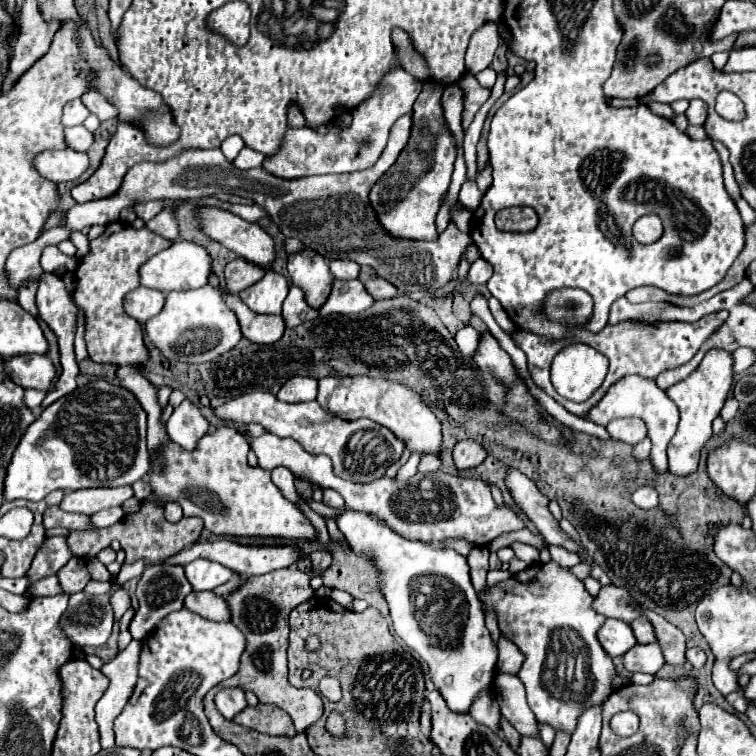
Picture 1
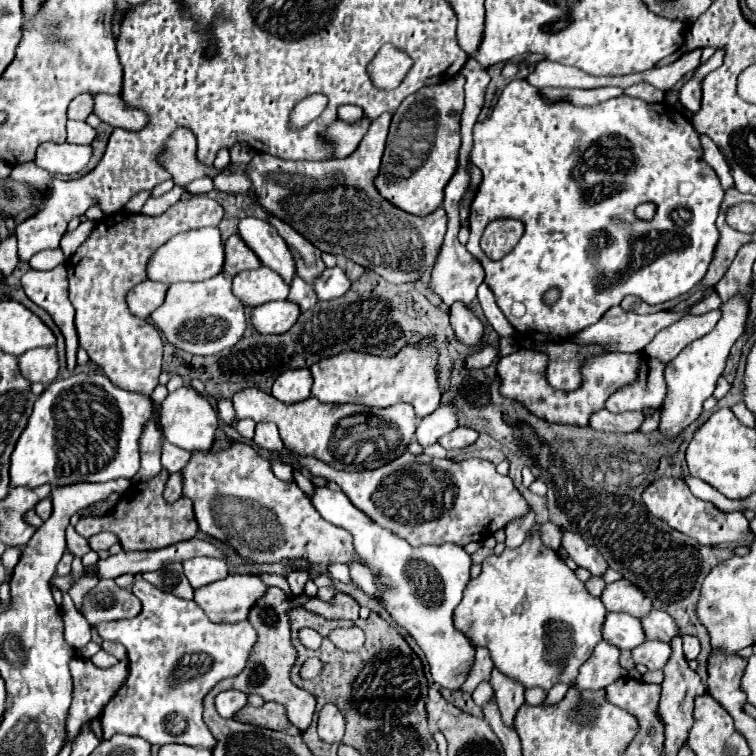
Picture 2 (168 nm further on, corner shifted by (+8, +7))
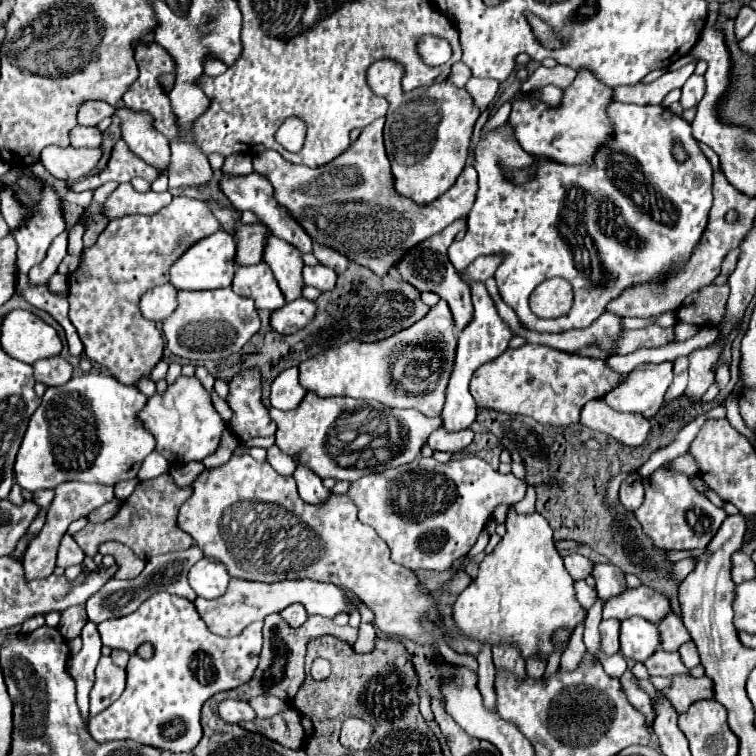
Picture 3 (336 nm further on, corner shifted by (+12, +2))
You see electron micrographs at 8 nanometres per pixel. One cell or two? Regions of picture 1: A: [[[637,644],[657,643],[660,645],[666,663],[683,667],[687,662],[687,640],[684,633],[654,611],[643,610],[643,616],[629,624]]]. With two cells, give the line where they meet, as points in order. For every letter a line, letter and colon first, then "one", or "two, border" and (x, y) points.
A: two, border (642, 616), (654, 628), (657, 642)

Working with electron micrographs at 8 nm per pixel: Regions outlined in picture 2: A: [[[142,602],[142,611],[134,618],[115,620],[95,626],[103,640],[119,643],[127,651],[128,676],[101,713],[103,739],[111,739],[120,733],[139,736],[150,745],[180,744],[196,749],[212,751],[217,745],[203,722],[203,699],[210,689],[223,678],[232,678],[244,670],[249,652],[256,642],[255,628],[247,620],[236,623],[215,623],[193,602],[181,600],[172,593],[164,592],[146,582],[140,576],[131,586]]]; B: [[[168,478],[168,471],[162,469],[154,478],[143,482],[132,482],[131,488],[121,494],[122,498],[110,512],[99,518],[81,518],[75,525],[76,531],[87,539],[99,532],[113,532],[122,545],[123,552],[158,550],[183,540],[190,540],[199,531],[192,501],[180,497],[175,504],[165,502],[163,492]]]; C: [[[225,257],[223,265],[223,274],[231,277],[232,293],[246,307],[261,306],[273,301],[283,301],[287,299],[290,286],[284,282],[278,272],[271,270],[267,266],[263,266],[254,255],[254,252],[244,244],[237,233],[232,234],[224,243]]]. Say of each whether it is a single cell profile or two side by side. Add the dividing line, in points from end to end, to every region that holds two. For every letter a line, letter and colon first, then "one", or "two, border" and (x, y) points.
A: one
B: one
C: two, border (262, 266), (244, 270), (232, 278)

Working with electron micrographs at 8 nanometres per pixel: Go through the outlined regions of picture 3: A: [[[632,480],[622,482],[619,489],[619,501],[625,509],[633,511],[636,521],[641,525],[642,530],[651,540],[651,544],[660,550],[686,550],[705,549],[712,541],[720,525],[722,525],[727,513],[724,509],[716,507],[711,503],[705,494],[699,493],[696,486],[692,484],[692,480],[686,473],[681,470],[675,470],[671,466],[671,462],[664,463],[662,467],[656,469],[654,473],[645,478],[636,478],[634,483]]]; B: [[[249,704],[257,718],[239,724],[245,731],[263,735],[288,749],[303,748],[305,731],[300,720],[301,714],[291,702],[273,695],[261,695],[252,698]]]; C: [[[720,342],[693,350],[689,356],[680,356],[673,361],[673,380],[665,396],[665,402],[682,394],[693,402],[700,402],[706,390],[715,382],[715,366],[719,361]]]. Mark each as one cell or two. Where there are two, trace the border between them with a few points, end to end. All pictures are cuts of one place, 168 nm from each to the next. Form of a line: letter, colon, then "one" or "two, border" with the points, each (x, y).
A: two, border (640, 478), (644, 494), (642, 502), (634, 511)
B: two, border (292, 708), (267, 718), (257, 718)
C: two, border (688, 356), (688, 380), (683, 391), (684, 393)

